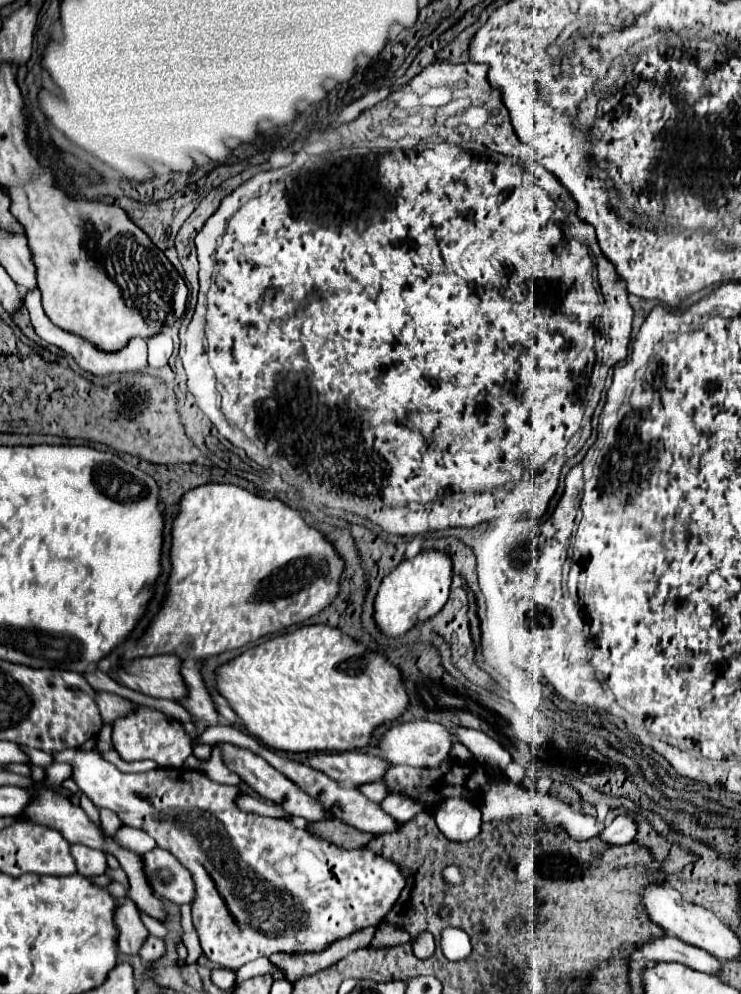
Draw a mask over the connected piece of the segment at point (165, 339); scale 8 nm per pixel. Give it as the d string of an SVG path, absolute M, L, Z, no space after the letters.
M167 331L151 337L149 345L149 365L153 369L163 369L169 365L169 357L173 355L173 339Z

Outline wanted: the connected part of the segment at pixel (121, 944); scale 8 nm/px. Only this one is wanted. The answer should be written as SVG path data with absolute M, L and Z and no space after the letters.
M125 897L119 901L113 919L115 919L115 927L119 931L117 947L121 949L121 953L137 955L137 951L149 931L143 927L143 923L139 919L139 909L131 903L131 897Z

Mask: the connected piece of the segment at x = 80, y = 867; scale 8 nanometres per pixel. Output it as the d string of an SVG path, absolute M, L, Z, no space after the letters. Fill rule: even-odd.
M71 845L71 855L77 865L77 873L83 877L93 877L93 875L103 875L107 861L103 851L91 849L85 845Z

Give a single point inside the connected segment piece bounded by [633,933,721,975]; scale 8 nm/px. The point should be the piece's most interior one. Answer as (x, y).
(665, 948)

